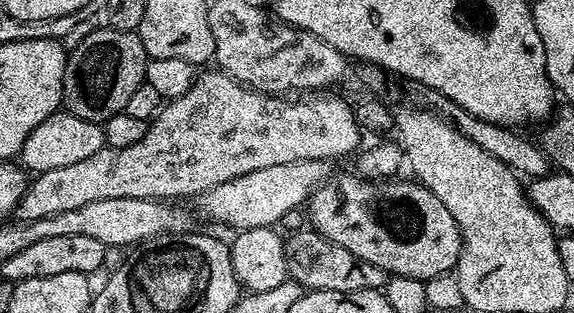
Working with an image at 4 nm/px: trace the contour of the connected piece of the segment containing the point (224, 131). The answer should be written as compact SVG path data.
M219 69L201 70L194 85L177 99L167 100L155 119L148 124L142 141L118 149L105 145L94 157L85 157L66 169L41 171L27 184L20 199L18 215L21 220L49 219L69 209L82 209L90 201L110 201L110 197L134 197L157 201L180 201L187 195L203 195L226 181L234 181L256 169L270 169L270 165L286 165L290 161L326 159L336 161L339 155L355 152L361 146L362 132L356 124L356 113L351 102L343 103L332 93L316 93L309 103L284 103L283 98L263 95L260 91L232 79Z

